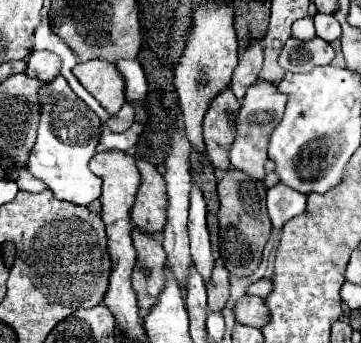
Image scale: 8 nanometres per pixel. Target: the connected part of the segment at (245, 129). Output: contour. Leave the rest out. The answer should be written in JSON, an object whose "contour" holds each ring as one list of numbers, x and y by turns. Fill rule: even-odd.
{"contour":[[257,81,255,85,251,85,247,89,245,99,241,101,241,111,237,115,237,137,229,149,229,159,235,169,247,173,249,177,253,177,257,181,265,179,263,163,267,159,267,143,269,143,273,129,277,127,277,123,281,121,281,117,285,113,287,99,289,97,285,93,281,93,271,81]]}

